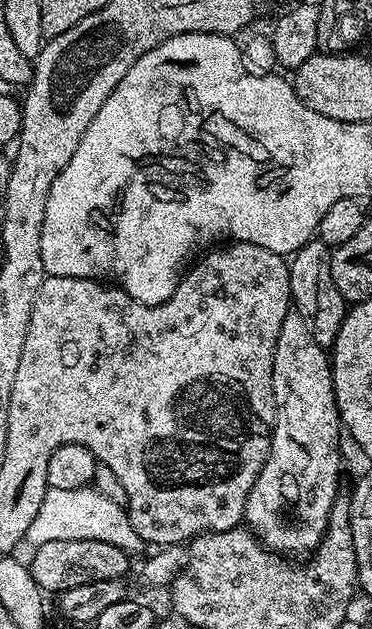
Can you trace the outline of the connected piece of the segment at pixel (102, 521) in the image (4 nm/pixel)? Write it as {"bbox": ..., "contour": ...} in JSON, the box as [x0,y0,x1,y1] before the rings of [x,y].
{"bbox":[26,486,145,554],"contour":[[[95,486],[77,490],[57,490],[48,488],[41,510],[27,531],[26,543],[38,546],[45,542],[65,542],[66,540],[88,540],[89,542],[109,542],[128,554],[136,554],[145,548],[145,542],[133,530],[126,507],[111,496],[98,492]]]}

